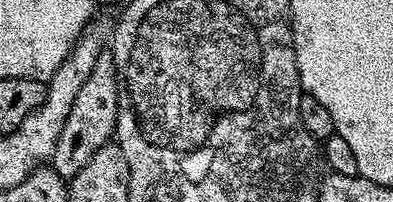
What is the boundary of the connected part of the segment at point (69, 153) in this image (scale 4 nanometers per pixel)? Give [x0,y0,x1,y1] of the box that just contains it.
[50,50,118,178]

